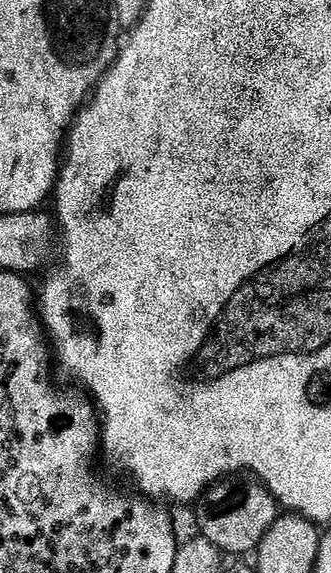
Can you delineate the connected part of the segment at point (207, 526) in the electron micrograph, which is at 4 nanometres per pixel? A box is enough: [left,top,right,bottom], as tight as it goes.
[200,480,279,555]

